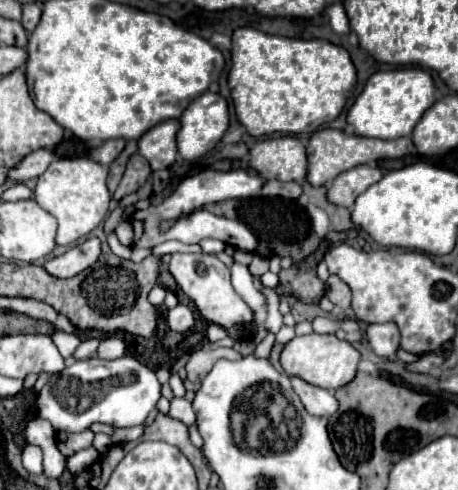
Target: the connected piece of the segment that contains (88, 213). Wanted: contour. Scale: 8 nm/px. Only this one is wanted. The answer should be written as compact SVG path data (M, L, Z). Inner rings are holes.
M81 156L55 160L39 176L35 188L35 200L43 210L47 210L57 218L59 222L57 244L69 246L81 236L95 230L105 220L111 202L111 194L107 190L107 174L109 174L107 166L101 166L93 158Z

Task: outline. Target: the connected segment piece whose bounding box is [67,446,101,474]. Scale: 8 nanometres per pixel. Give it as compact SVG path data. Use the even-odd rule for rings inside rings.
M91 446L91 448L85 448L85 450L81 450L79 454L67 458L67 468L69 468L71 472L79 474L81 470L89 468L89 466L91 466L95 460L99 460L99 458L101 458L101 454Z

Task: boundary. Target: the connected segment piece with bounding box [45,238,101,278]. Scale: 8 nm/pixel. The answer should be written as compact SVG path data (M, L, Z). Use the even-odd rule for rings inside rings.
M87 238L83 244L73 246L65 254L49 260L45 264L45 270L57 278L71 278L89 268L91 264L95 264L99 254L101 254L99 238Z

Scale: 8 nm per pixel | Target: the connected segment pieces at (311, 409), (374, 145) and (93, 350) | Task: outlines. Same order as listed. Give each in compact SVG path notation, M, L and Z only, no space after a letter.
M291 378L291 386L295 390L295 394L301 398L305 410L313 416L333 416L337 412L337 400L333 396L333 392L313 386L301 378Z
M325 128L319 130L311 136L307 144L307 158L309 158L309 174L307 180L313 186L323 186L333 182L337 174L351 170L359 164L367 164L371 160L385 160L385 158L401 158L405 154L413 154L413 140L407 138L397 138L397 140L379 140L379 138L365 138L365 136L353 136L345 130L335 130L335 128Z
M85 340L81 342L81 346L77 348L77 352L73 354L77 360L85 360L85 358L91 358L97 354L97 348L99 348L99 342L101 340Z

